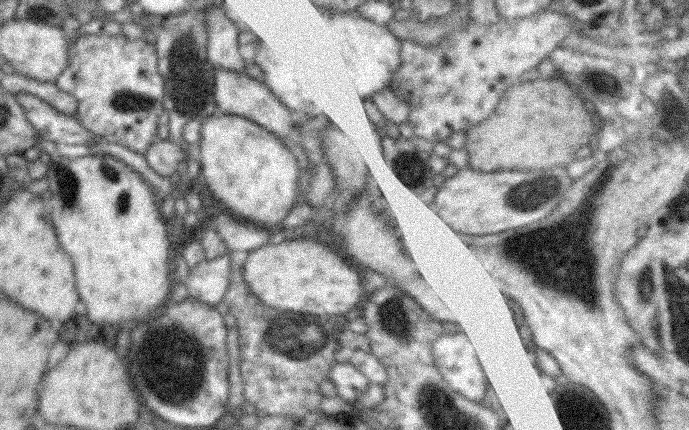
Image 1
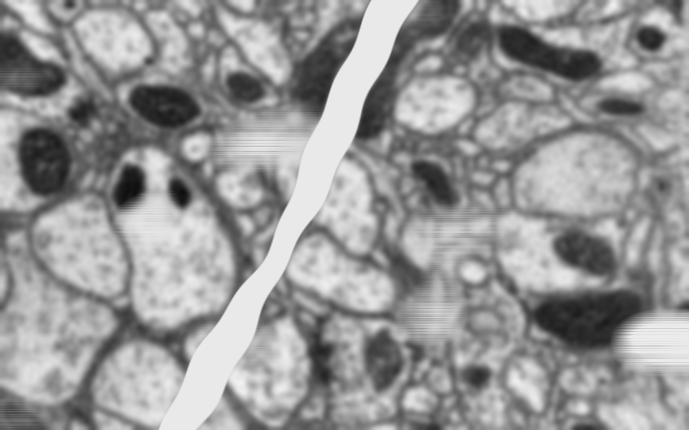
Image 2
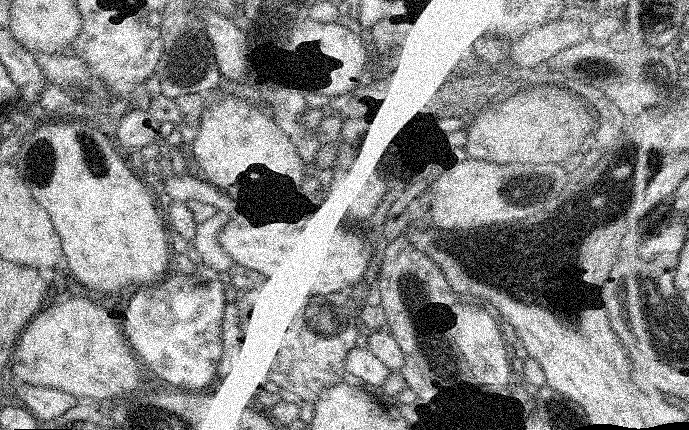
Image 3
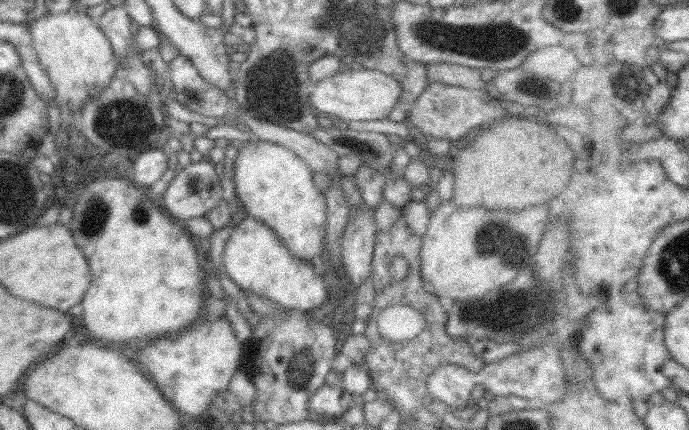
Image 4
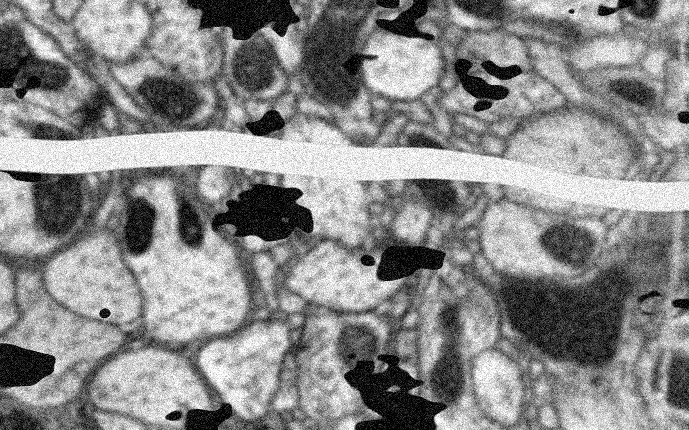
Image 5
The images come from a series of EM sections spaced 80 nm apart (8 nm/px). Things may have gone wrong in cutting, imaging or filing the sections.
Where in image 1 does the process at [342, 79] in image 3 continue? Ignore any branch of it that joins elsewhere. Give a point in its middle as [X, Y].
[358, 56]

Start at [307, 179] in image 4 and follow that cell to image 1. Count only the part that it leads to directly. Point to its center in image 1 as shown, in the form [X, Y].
[245, 169]

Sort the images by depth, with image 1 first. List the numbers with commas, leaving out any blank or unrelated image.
1, 3, 5, 2, 4

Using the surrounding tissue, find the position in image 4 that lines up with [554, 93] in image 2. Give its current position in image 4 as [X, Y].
[473, 77]

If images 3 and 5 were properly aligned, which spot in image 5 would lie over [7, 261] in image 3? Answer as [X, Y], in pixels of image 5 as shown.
[81, 315]

